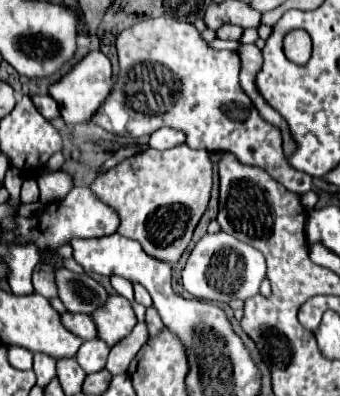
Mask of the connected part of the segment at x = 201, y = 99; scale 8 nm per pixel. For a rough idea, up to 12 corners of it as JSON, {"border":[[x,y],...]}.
{"border":[[190,22],[118,34],[120,72],[92,124],[162,126],[296,194],[280,130],[238,84],[236,52]]}

